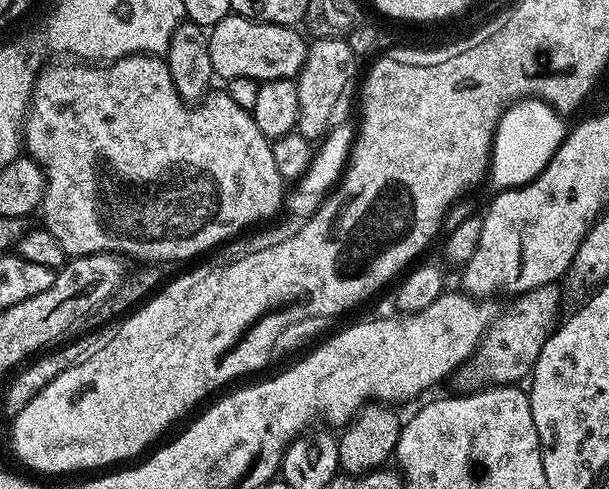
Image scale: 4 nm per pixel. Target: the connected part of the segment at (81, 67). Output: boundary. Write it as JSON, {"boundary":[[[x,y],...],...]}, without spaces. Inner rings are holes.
{"boundary":[[[135,53],[131,57],[123,57],[119,61],[110,63],[71,63],[75,65],[51,65],[44,73],[40,72],[35,78],[35,87],[31,91],[31,104],[27,111],[27,119],[23,123],[23,145],[25,146],[26,156],[32,157],[35,162],[43,168],[43,174],[47,180],[45,187],[45,195],[43,196],[43,204],[41,206],[41,214],[43,213],[42,228],[48,229],[53,235],[53,239],[57,239],[57,243],[61,243],[61,247],[65,250],[68,258],[84,257],[85,255],[93,255],[94,253],[118,253],[124,259],[139,261],[135,263],[163,263],[159,261],[187,261],[190,257],[195,257],[198,253],[203,253],[206,249],[211,249],[214,245],[219,245],[222,241],[227,241],[230,237],[238,235],[242,229],[247,229],[250,225],[255,225],[258,221],[267,221],[275,212],[284,208],[285,200],[285,180],[281,172],[277,171],[276,160],[273,159],[273,151],[271,150],[272,142],[263,134],[261,127],[257,127],[255,118],[251,116],[250,109],[242,109],[237,107],[237,103],[233,103],[233,99],[226,91],[208,92],[202,102],[192,107],[188,102],[181,99],[181,95],[177,91],[177,87],[173,85],[173,79],[169,75],[169,67],[166,60],[162,56],[152,55],[150,53]]]}

